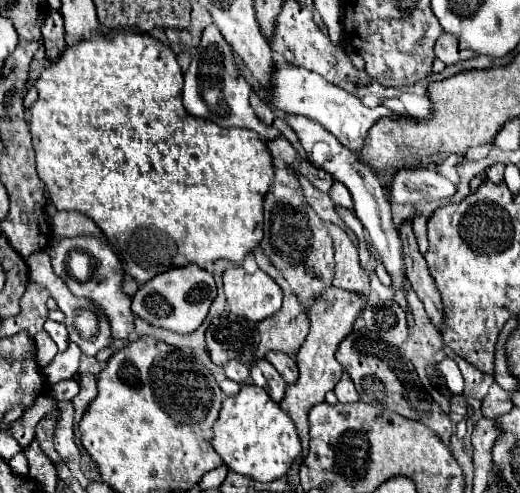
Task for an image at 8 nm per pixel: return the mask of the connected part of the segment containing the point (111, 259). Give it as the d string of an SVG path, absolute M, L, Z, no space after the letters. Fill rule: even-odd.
M77 235L77 237L65 237L65 239L55 239L51 241L49 247L45 247L45 251L51 255L51 263L53 263L53 271L55 275L59 275L67 287L71 289L73 295L77 297L89 297L93 304L99 309L99 311L105 313L109 319L111 319L111 337L113 339L123 339L123 341L129 341L135 337L135 327L133 327L133 313L131 313L131 299L123 293L121 289L121 281L123 281L123 269L121 269L121 261L119 257L113 253L113 249L109 247L107 241L103 241L101 237L95 237L95 235ZM69 251L83 251L83 253L89 253L93 259L95 259L95 269L93 269L93 275L81 283L73 277L67 275L67 257L69 257Z

